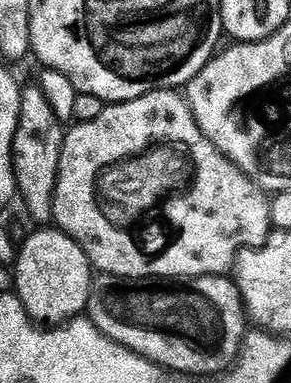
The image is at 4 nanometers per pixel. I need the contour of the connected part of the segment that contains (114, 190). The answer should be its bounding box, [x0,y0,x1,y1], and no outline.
[53,89,271,281]

